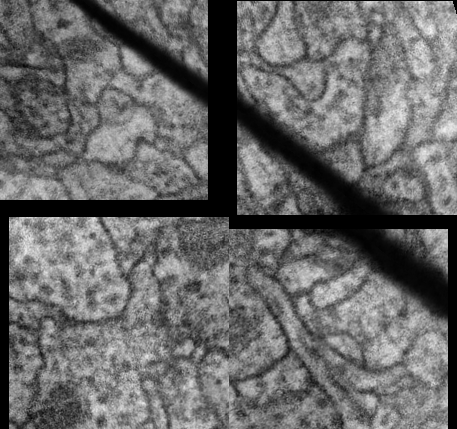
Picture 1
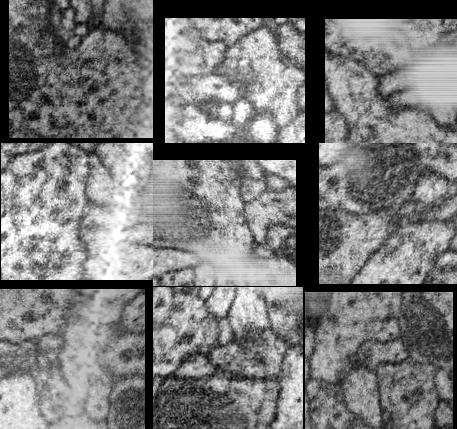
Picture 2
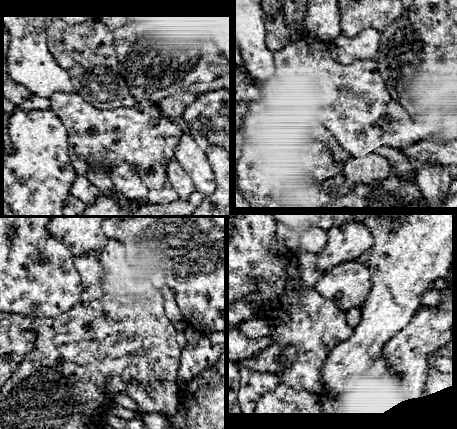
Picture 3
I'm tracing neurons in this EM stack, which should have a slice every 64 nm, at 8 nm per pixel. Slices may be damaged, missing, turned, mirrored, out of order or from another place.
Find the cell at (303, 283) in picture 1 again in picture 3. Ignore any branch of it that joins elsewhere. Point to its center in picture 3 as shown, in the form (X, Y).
(349, 241)

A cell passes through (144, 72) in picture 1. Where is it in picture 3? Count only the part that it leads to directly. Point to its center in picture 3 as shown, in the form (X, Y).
(171, 105)

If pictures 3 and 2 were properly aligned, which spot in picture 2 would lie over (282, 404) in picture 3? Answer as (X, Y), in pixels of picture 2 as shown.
(225, 27)

